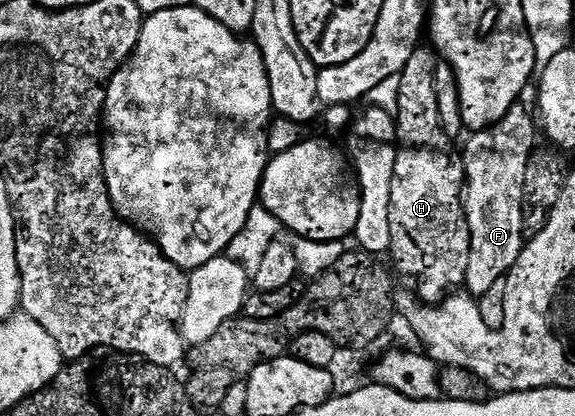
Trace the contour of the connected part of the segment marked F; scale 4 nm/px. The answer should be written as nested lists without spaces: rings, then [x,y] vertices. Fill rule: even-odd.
[[[517,104],[500,122],[487,130],[478,130],[462,146],[464,160],[464,215],[470,228],[470,256],[466,264],[464,286],[467,293],[479,296],[490,292],[499,278],[507,279],[508,271],[526,245],[522,220],[522,188],[526,184],[526,164],[537,149],[538,122]]]

